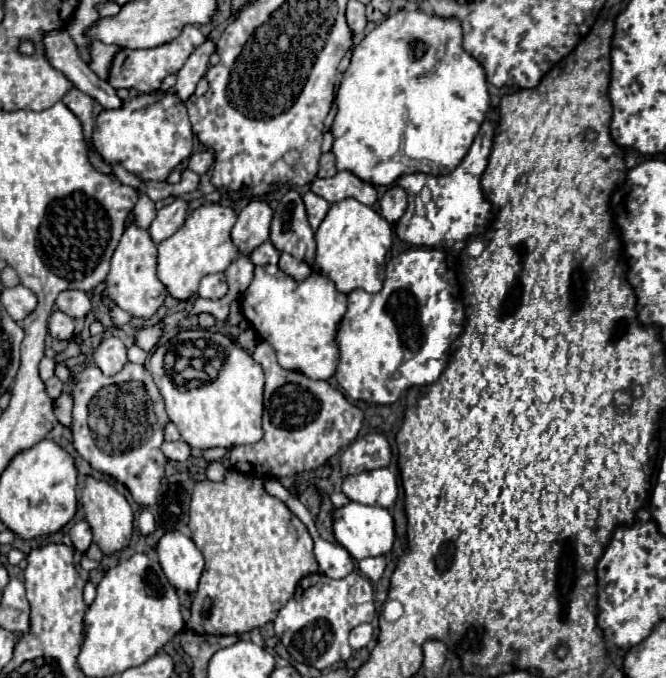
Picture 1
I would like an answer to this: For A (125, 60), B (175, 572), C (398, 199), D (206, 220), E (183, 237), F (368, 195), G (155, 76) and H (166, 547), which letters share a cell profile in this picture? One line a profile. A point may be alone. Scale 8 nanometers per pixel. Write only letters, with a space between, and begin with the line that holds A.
A G
B H
C
D E
F

